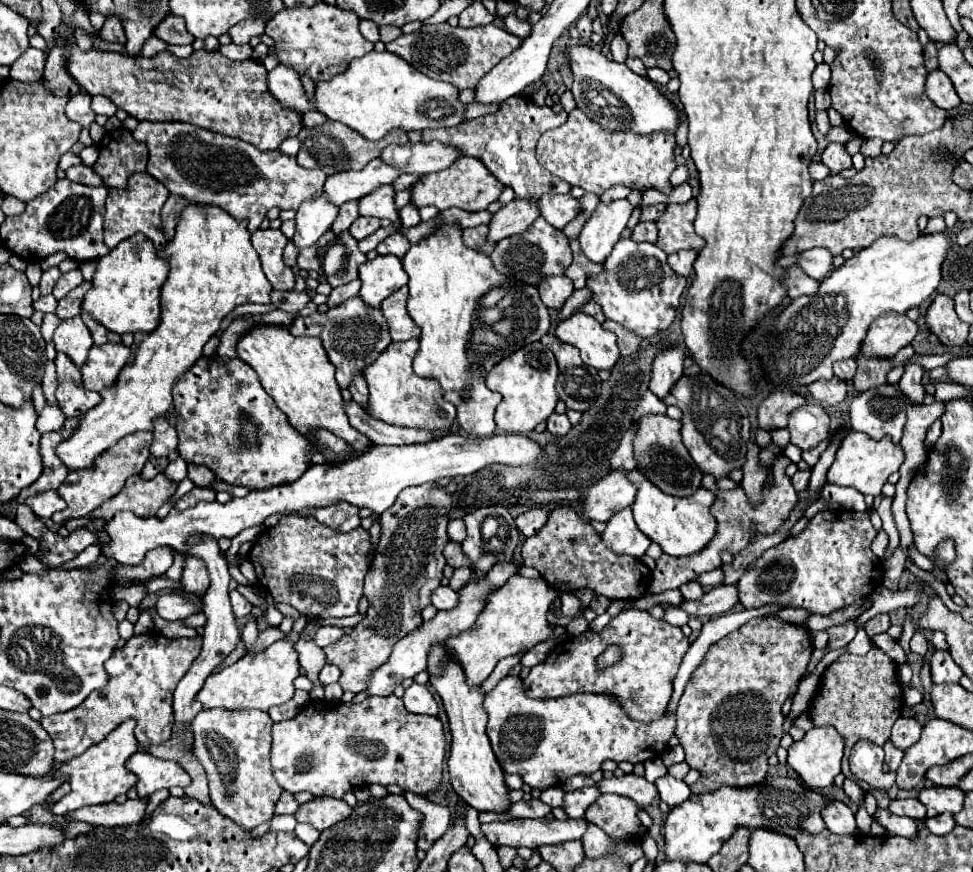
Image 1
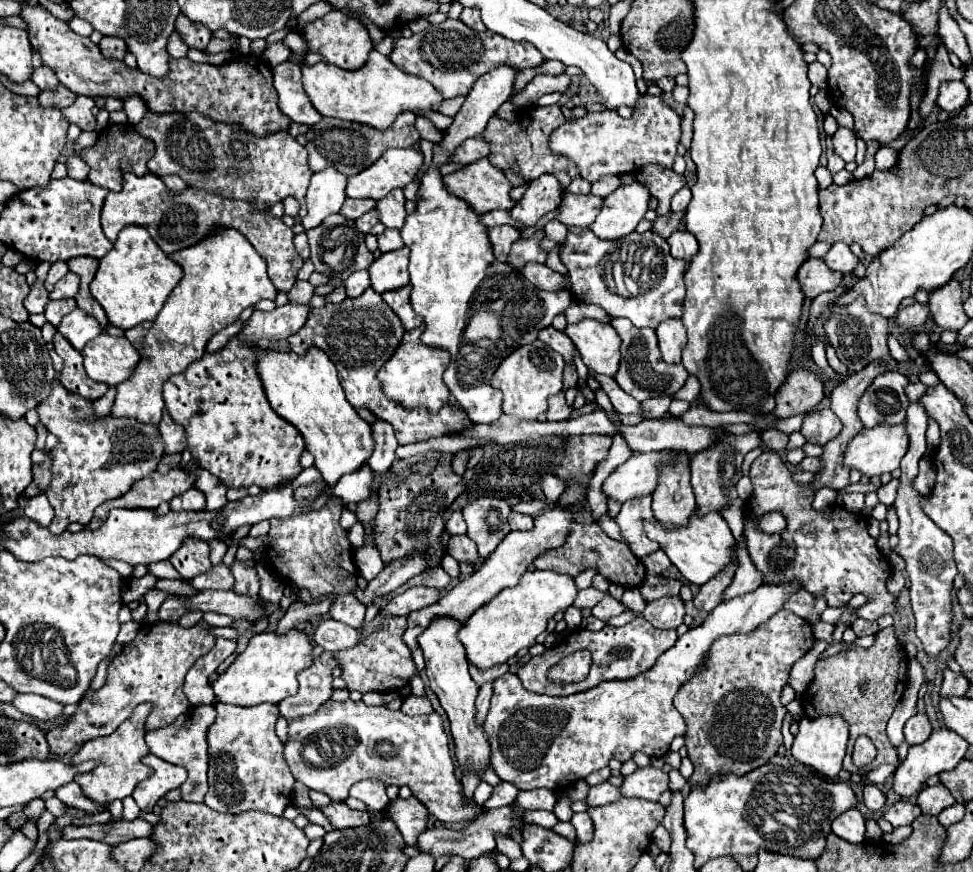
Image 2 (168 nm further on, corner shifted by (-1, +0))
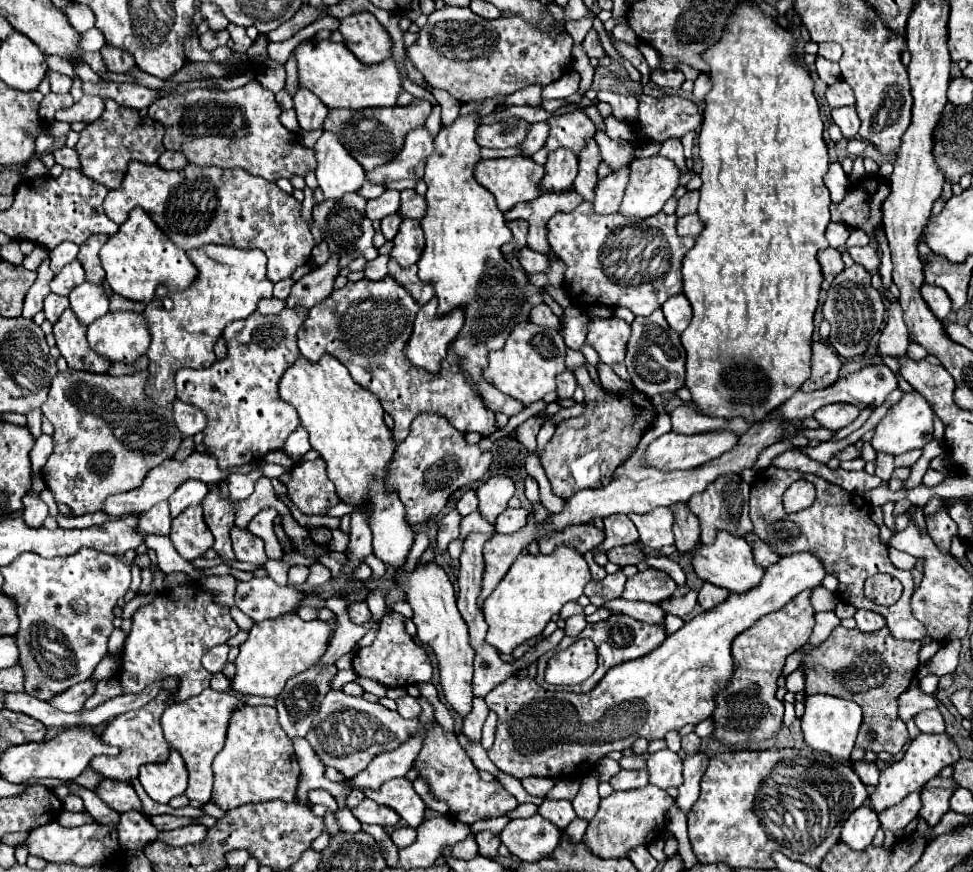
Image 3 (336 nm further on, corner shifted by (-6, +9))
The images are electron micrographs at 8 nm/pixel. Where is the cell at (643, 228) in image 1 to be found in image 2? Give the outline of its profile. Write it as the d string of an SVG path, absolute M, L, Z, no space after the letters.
M670 212L666 216L658 216L654 220L654 228L658 234L662 234L662 238L668 238L670 234L674 234L680 226L680 222L684 220L684 212Z

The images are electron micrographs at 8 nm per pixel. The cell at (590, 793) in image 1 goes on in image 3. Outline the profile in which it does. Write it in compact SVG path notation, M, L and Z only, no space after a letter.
M621 769L615 777L609 779L609 785L615 791L627 791L627 789L645 787L647 785L647 771L645 769L641 769L641 771L625 771L625 769Z

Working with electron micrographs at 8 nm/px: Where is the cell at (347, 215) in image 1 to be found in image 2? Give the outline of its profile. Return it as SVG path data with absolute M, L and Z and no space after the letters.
M346 198L340 214L346 216L346 218L356 220L356 218L360 218L362 214L370 212L374 206L376 206L376 200L370 200L370 198L368 198L368 200L352 200L352 198Z

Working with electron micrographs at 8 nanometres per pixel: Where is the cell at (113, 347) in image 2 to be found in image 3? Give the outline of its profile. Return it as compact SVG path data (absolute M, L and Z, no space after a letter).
M117 311L117 313L107 313L105 317L93 321L87 327L87 341L93 351L97 351L101 357L107 357L111 363L125 363L133 365L141 355L145 355L149 347L149 331L145 327L145 319L141 313L131 313L131 311Z

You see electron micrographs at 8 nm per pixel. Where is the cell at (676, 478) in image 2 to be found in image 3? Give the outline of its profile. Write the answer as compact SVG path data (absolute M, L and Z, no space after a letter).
M677 503L671 507L675 515L673 533L675 533L675 547L679 553L691 551L699 541L699 519L691 513L687 503Z

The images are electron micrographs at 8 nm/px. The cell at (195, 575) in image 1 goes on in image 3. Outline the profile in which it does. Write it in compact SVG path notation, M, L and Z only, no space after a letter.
M199 505L185 509L173 519L169 537L177 553L187 561L203 557L205 551L213 547L213 535L203 521L203 509Z

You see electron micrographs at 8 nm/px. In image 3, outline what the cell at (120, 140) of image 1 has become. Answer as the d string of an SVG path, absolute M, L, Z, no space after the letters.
M105 99L103 115L81 131L81 139L75 147L81 157L81 171L93 181L103 183L109 189L117 189L121 187L129 161L157 163L159 155L165 151L163 133L161 123L149 119L147 115L143 117L135 109L121 107L113 99Z

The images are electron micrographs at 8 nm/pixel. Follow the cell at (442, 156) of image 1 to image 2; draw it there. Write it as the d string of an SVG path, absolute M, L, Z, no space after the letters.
M470 138L466 142L462 142L454 154L454 162L462 162L462 164L472 164L480 158L486 158L490 154L490 146L488 142L484 142L482 138Z

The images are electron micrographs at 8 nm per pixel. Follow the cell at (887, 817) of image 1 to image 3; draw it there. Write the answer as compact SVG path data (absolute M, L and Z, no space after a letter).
M861 759L861 761L857 761L853 767L855 767L859 779L861 779L865 785L871 785L871 787L877 785L877 781L879 781L879 769L877 769L875 763L865 763L865 761Z

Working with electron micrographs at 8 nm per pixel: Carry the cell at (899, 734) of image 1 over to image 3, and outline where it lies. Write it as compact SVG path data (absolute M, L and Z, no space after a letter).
M927 709L915 715L915 725L921 729L921 733L943 733L945 723L939 709Z

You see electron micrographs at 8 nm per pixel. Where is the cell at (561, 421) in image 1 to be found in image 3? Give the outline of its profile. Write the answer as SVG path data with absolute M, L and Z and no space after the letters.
M571 371L557 375L557 397L559 399L571 399L575 393L575 387L577 387L577 381Z

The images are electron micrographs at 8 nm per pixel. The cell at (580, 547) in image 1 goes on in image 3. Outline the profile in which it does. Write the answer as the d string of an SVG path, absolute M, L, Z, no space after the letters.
M585 523L585 525L573 525L573 527L569 527L567 531L555 533L555 535L551 535L549 539L541 541L539 551L541 551L543 555L549 555L549 553L553 553L557 547L569 545L569 547L577 549L577 553L585 555L589 549L597 547L597 545L603 543L603 541L605 541L605 531L603 531L603 529L597 529L593 523Z

